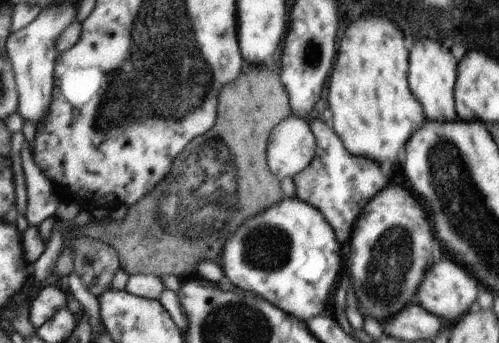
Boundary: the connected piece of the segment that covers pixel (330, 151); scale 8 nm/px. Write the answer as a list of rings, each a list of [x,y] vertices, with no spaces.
[[[327,119],[307,120],[315,139],[312,161],[292,176],[296,197],[319,209],[330,227],[335,228],[339,242],[349,242],[353,226],[363,212],[373,194],[377,194],[385,184],[387,176],[381,170],[381,164],[363,156],[353,156],[341,142]]]

